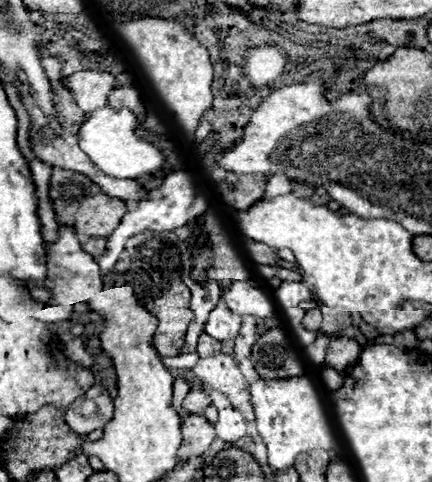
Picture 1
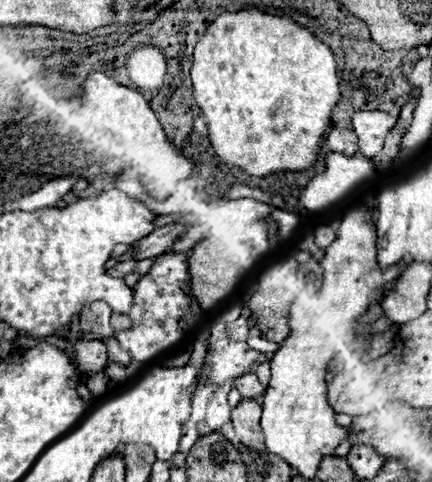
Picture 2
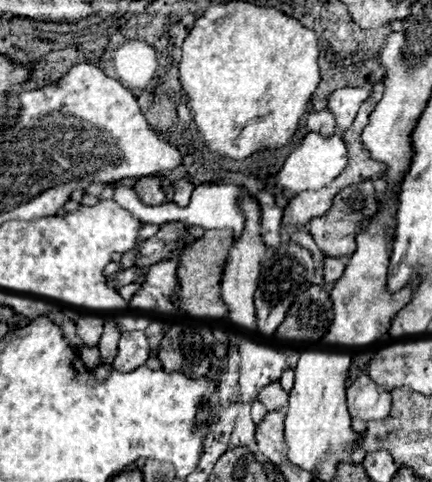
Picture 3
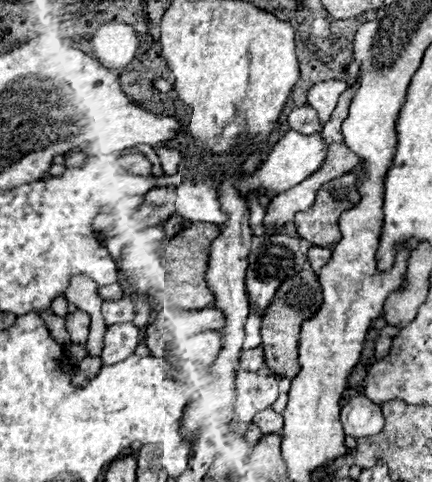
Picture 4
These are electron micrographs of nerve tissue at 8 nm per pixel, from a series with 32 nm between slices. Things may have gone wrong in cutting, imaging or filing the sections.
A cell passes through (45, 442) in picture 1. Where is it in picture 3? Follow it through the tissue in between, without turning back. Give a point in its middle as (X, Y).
(421, 432)

